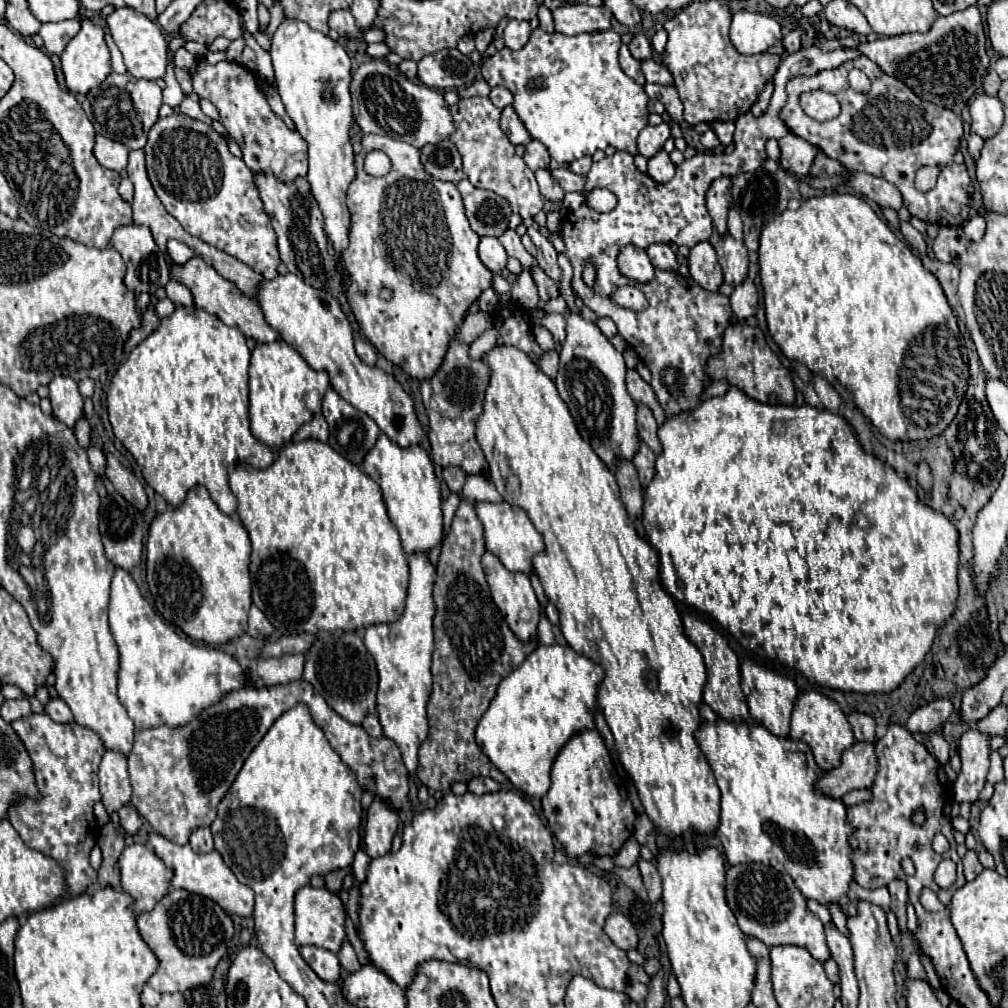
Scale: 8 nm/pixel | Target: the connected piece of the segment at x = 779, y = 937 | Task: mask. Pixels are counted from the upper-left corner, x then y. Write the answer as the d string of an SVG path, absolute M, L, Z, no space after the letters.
M740 863L726 869L724 893L730 909L734 911L740 929L746 937L760 939L766 947L776 945L798 945L810 951L810 955L818 961L830 959L830 949L826 945L824 925L820 919L808 909L806 897L798 891L792 877L780 873L762 863Z

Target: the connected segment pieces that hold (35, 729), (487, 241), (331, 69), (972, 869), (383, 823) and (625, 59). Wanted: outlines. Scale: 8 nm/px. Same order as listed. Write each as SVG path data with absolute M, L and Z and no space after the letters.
M30 713L14 721L12 727L30 751L42 799L24 799L12 805L8 819L30 849L38 849L62 863L70 893L80 895L90 883L96 883L96 871L90 867L88 855L98 835L92 807L100 801L98 765L104 755L104 745L92 729L78 723L56 723L46 713Z
M482 237L480 239L480 247L478 247L478 255L480 255L482 263L492 273L500 273L506 267L508 255L506 255L502 243L496 237Z
M284 19L272 37L272 63L276 73L276 89L282 97L288 117L294 121L300 135L308 141L308 183L322 217L324 231L334 247L340 263L342 281L348 285L350 277L342 267L342 253L348 247L350 211L346 207L346 189L356 177L354 149L350 143L352 97L350 97L350 57L342 45L328 35L310 29L304 21Z
M966 851L966 855L962 857L962 863L964 863L964 875L966 875L968 881L976 879L976 877L982 873L982 869L984 869L984 867L980 865L980 861L978 861L976 851Z
M374 799L368 815L366 815L366 827L364 827L364 851L368 857L386 855L390 851L392 837L398 829L398 811L392 811L386 803L380 799Z
M626 45L620 47L620 57L618 57L618 61L620 61L622 71L624 71L630 79L634 79L638 85L644 85L644 75L642 75L642 71L640 71L640 63L630 55L630 51L628 51Z

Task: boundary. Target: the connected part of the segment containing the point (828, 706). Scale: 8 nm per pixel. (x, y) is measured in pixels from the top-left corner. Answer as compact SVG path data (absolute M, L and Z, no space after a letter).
M808 691L808 693L802 693L798 697L798 701L794 705L794 711L792 711L790 739L798 739L798 741L808 743L812 747L812 753L814 753L816 763L824 771L830 771L830 769L838 767L840 765L840 755L848 747L852 747L856 743L854 733L852 733L852 727L846 721L846 715L838 707L838 703L832 701L832 699L828 699L828 697L824 697L818 691Z

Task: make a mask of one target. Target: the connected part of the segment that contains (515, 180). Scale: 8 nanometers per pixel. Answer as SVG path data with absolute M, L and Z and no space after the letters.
M466 97L452 107L452 119L456 131L450 139L456 143L462 155L468 181L474 183L474 187L490 189L506 197L512 205L512 211L520 213L522 219L534 217L544 207L544 197L538 191L534 171L528 169L524 159L514 153L514 145L500 129L500 109L496 109L488 97Z

